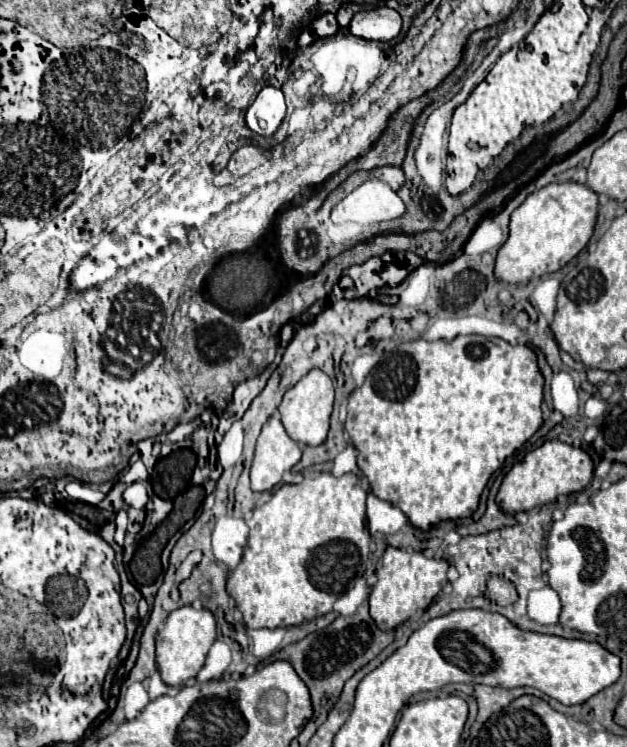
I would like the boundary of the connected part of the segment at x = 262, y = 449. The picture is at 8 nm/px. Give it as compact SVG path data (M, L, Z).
M270 417L256 443L256 455L250 469L250 483L252 491L272 491L280 481L284 471L290 471L302 457L302 451L296 441L292 441L280 417Z

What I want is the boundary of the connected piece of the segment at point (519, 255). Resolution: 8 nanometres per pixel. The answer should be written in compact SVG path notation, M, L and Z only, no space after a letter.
M554 183L530 193L510 215L510 235L496 255L494 277L502 283L520 285L558 271L586 247L596 213L598 195L580 183Z

